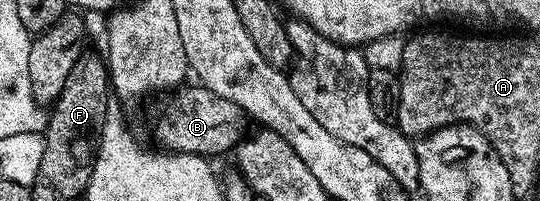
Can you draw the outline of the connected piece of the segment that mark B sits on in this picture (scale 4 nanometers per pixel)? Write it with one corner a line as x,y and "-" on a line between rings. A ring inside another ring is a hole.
182,85
172,93
166,94
165,99
157,107
157,116
153,119
153,131
157,139
162,143
164,150
178,155
204,155
214,157
224,151
232,152
246,134
245,123
247,116
239,105
227,101
227,97
219,97
219,93
211,93
211,89
200,85

